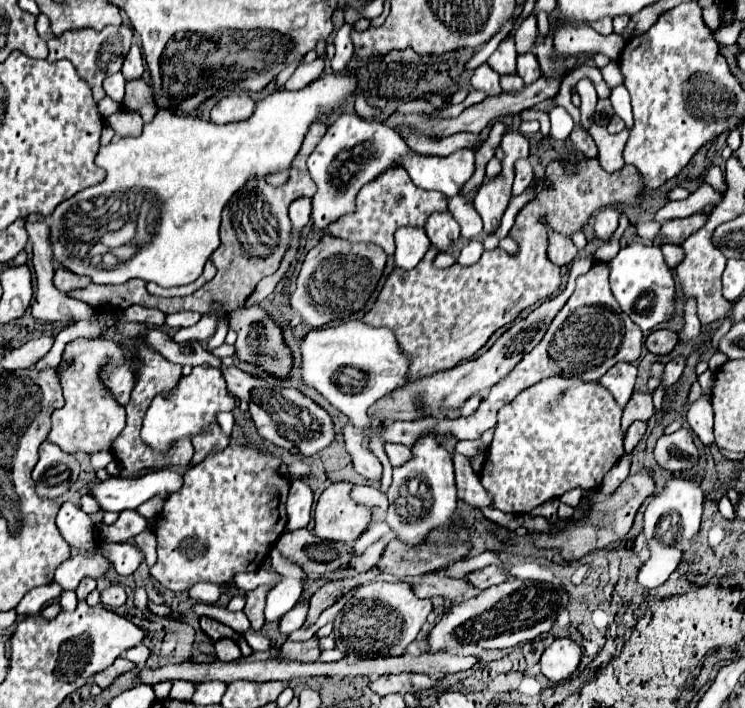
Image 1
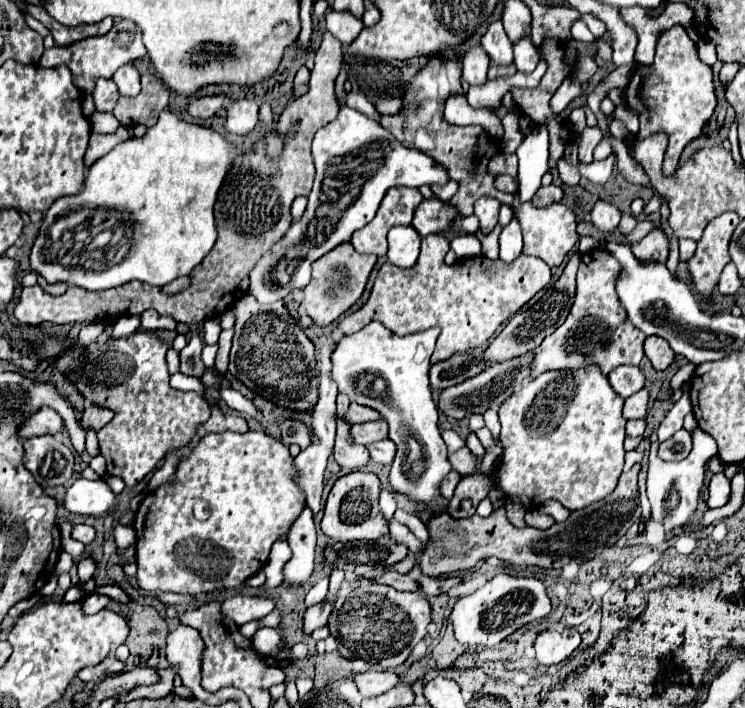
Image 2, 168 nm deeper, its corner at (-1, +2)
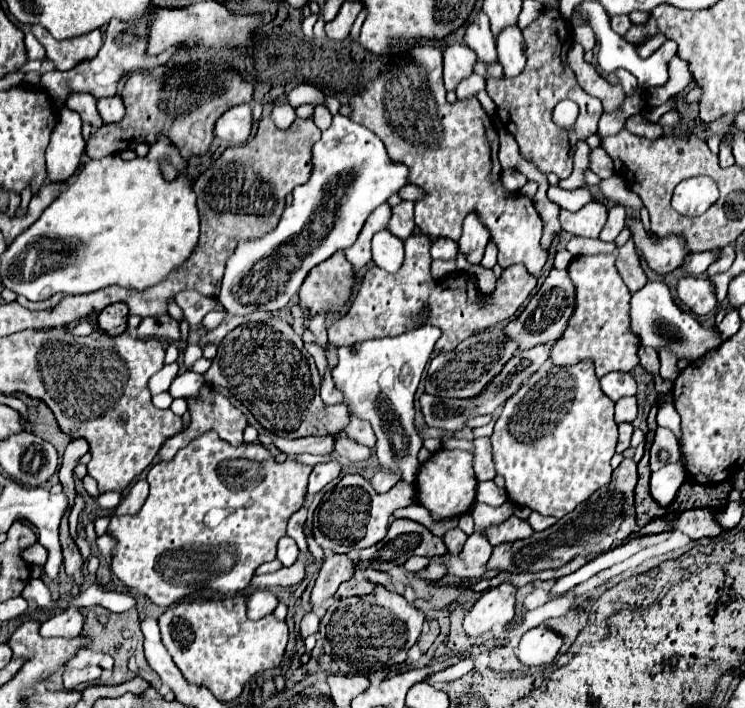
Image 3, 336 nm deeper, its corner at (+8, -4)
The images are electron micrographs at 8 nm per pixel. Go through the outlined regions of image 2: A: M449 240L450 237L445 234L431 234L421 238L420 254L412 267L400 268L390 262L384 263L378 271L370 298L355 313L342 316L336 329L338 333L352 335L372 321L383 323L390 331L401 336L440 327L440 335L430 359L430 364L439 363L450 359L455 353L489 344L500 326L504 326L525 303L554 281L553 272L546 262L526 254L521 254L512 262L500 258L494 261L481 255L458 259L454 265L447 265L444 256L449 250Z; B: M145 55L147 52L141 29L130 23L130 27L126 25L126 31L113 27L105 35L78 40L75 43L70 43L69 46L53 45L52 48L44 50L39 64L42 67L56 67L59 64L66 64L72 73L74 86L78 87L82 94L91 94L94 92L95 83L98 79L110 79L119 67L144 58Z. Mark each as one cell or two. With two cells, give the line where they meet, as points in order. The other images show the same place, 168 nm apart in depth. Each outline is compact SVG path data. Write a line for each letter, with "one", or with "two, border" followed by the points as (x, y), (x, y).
A: one
B: one

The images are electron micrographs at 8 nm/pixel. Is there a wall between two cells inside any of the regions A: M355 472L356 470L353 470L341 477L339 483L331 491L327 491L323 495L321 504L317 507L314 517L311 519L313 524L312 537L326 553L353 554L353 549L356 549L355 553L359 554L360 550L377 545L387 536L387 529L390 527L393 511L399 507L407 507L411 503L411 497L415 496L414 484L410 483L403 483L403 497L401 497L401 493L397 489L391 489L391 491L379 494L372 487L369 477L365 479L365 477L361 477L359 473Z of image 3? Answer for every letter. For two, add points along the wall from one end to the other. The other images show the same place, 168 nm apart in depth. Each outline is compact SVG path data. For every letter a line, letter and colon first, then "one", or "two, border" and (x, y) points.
A: one

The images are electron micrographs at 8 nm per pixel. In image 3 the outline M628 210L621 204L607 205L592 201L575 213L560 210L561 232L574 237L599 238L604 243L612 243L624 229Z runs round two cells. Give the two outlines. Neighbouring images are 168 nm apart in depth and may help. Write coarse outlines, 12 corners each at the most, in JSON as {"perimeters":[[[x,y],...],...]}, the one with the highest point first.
{"perimeters":[[[592,201],[575,213],[560,210],[561,232],[598,238],[609,205]],[[609,205],[608,218],[598,235],[612,243],[624,229],[628,210]]]}

